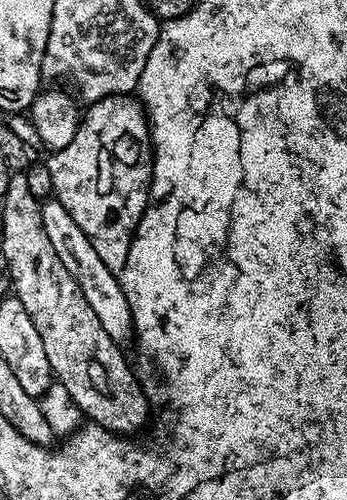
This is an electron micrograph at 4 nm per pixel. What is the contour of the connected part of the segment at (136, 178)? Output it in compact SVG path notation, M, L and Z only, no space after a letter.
M129 94L103 97L85 109L77 125L75 138L71 138L67 146L56 149L52 153L53 157L48 157L52 195L63 204L79 229L90 239L104 265L113 273L120 274L131 250L133 234L143 218L145 207L149 205L149 179L153 176L149 118L140 99Z

